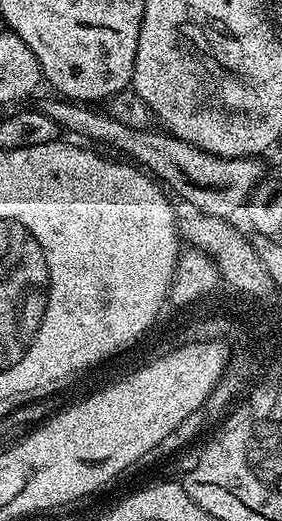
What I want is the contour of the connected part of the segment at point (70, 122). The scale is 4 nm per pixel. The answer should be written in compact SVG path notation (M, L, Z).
M65 98L53 99L40 104L40 111L48 118L52 118L52 122L56 122L63 133L71 132L74 136L83 136L86 139L83 141L94 146L104 144L116 151L113 153L119 157L130 162L137 162L155 180L165 185L175 197L178 195L180 199L187 200L193 211L203 212L209 216L233 217L233 212L237 208L239 211L249 200L255 184L263 179L261 159L249 156L220 158L216 154L208 154L157 127L132 130L132 126L121 125L103 111L102 113L96 112L92 109L95 107L83 106L81 103Z

